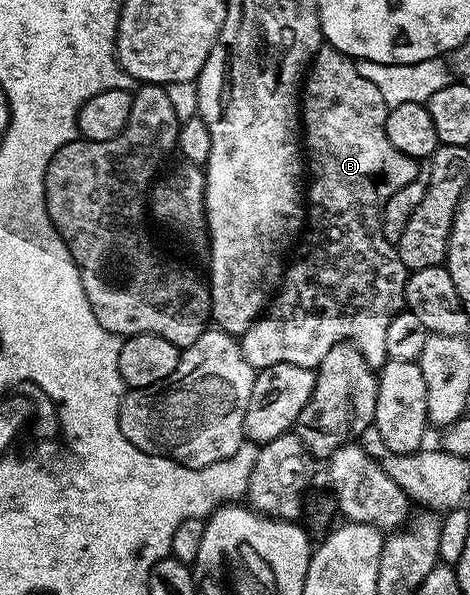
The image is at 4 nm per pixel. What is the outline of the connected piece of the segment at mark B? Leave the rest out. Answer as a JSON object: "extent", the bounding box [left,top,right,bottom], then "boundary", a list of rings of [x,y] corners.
{"extent":[239,46,419,370],"boundary":[[[328,46],[317,49],[317,53],[313,55],[312,65],[303,80],[303,148],[307,153],[307,168],[311,173],[312,180],[314,176],[313,185],[311,180],[307,188],[309,205],[307,208],[307,227],[303,232],[306,256],[299,257],[293,265],[290,263],[284,269],[279,287],[276,289],[267,311],[258,316],[257,321],[246,332],[242,332],[239,337],[241,353],[244,354],[249,365],[255,370],[275,366],[276,364],[316,366],[320,364],[323,354],[327,354],[327,350],[331,350],[331,346],[346,342],[355,345],[359,350],[359,354],[363,354],[363,358],[367,358],[367,362],[374,370],[380,370],[385,365],[386,360],[389,359],[387,354],[387,326],[391,326],[391,318],[395,318],[395,314],[406,307],[405,281],[407,279],[407,269],[405,263],[399,258],[394,241],[388,240],[381,232],[381,209],[391,198],[391,194],[395,194],[395,190],[407,186],[407,182],[414,180],[419,171],[418,161],[412,160],[407,154],[399,154],[399,150],[395,150],[395,146],[391,146],[391,142],[387,138],[387,114],[389,110],[390,107],[385,103],[383,94],[379,94],[379,86],[367,82],[367,78],[363,78],[363,74],[359,74],[357,61],[353,57]]]}

